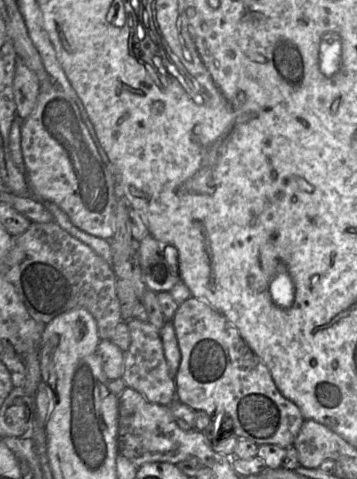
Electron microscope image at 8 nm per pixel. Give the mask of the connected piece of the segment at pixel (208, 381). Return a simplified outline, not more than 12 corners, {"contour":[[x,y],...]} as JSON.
{"contour":[[195,297],[172,322],[176,399],[293,446],[305,418],[237,328]]}

